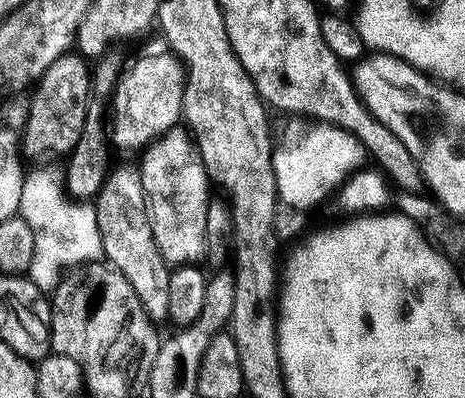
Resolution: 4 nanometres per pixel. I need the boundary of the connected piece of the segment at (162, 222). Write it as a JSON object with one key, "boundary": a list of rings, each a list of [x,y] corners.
{"boundary":[[[184,125],[173,126],[152,143],[144,154],[145,160],[139,167],[139,173],[159,256],[163,256],[171,268],[200,263],[205,257],[211,183],[189,132]]]}

